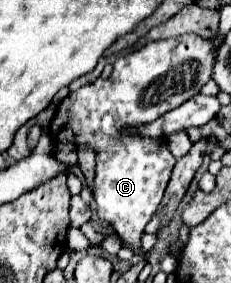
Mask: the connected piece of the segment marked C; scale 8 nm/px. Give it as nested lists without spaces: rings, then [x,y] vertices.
[[[189,34],[147,42],[135,52],[121,56],[107,80],[97,78],[93,84],[71,92],[59,104],[55,120],[51,122],[51,126],[55,126],[53,138],[57,144],[73,144],[95,152],[97,176],[93,198],[97,202],[97,214],[117,230],[123,242],[133,244],[138,256],[147,255],[139,248],[141,234],[163,198],[175,158],[165,138],[129,136],[127,140],[127,130],[151,124],[199,94],[213,74],[213,64],[213,40]]]

